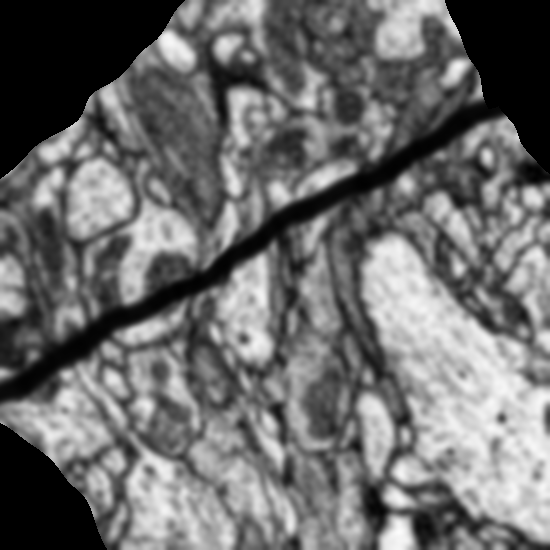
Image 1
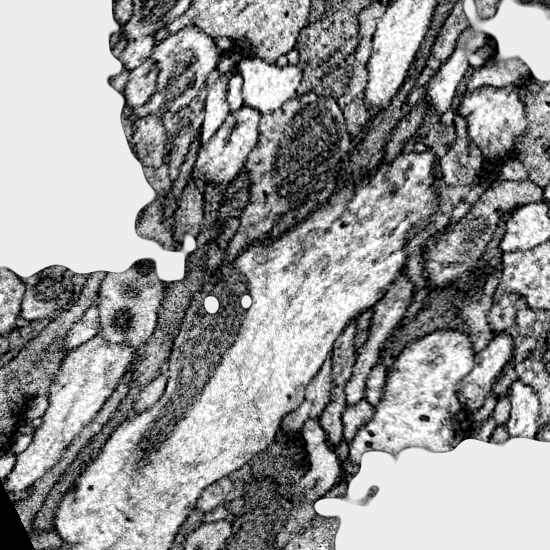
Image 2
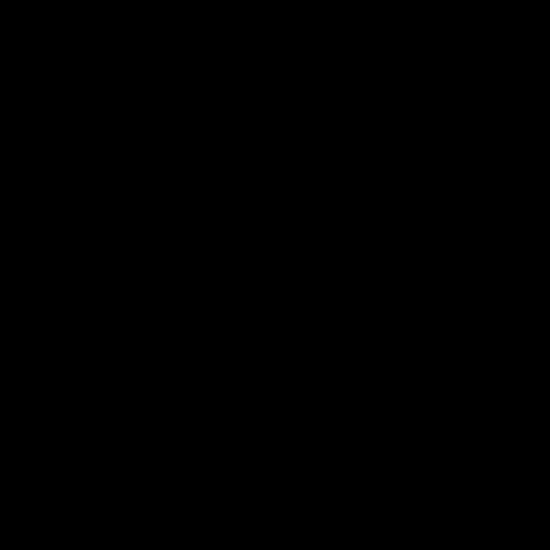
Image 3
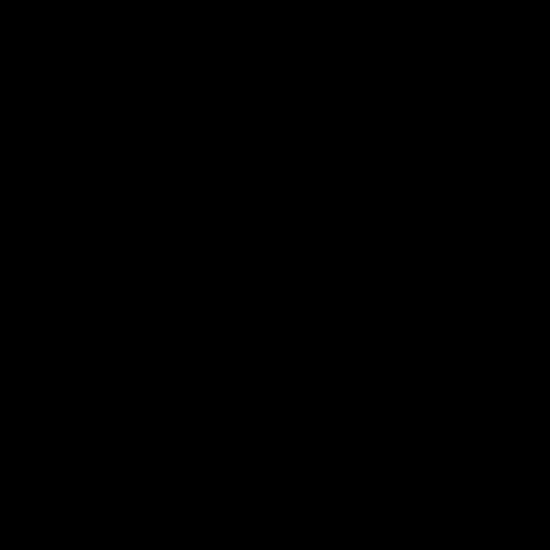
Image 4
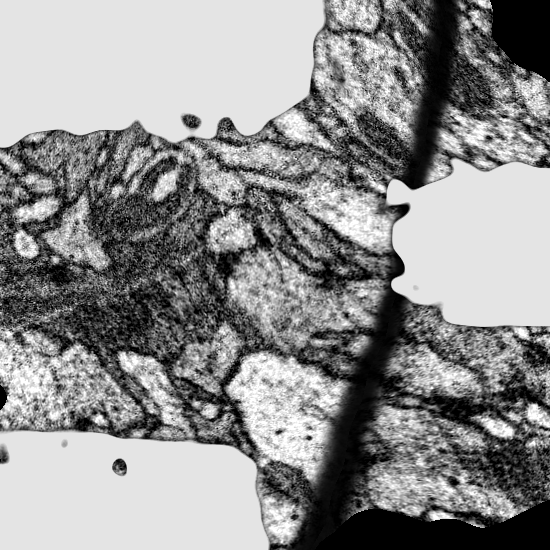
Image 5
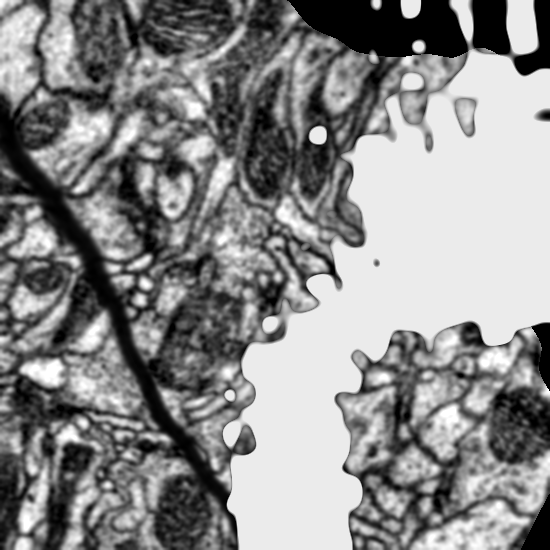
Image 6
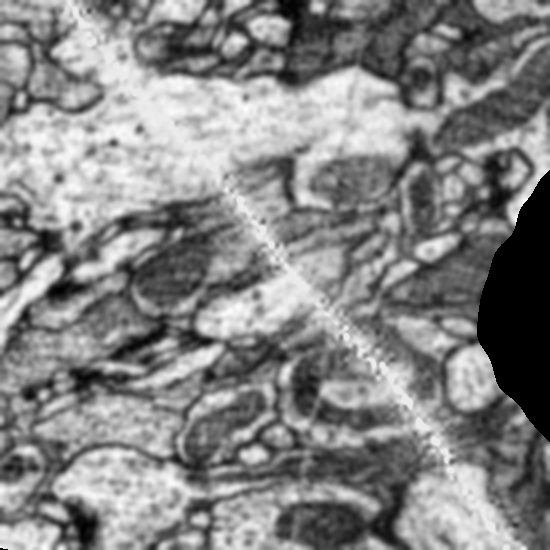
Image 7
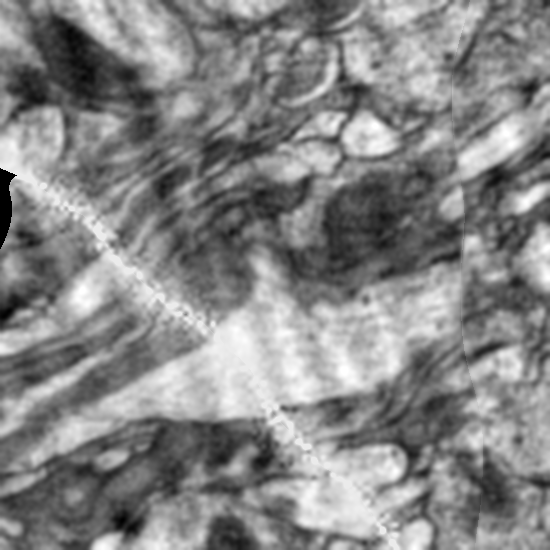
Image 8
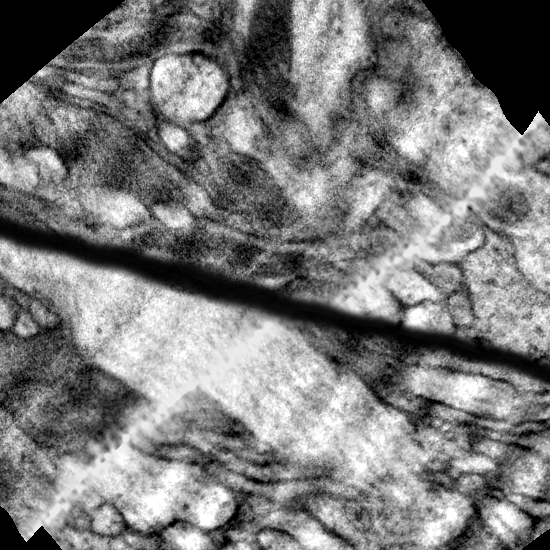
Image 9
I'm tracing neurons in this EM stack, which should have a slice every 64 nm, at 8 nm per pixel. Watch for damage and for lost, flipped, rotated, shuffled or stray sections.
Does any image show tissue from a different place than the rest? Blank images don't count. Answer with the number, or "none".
6

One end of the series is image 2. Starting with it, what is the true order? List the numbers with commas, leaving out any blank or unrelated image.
2, 8, 9, 7, 1, 5

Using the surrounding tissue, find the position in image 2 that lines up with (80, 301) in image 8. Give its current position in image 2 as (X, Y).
(79, 389)

